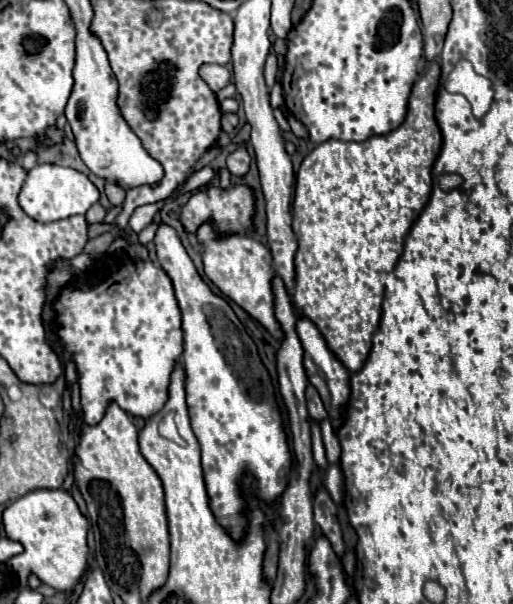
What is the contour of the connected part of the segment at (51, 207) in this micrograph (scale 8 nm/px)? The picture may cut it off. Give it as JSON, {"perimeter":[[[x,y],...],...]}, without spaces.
{"perimeter":[[[36,165],[28,171],[24,187],[18,195],[20,207],[36,221],[50,223],[58,219],[66,219],[72,215],[84,215],[94,203],[100,201],[98,187],[80,171],[60,165]]]}

